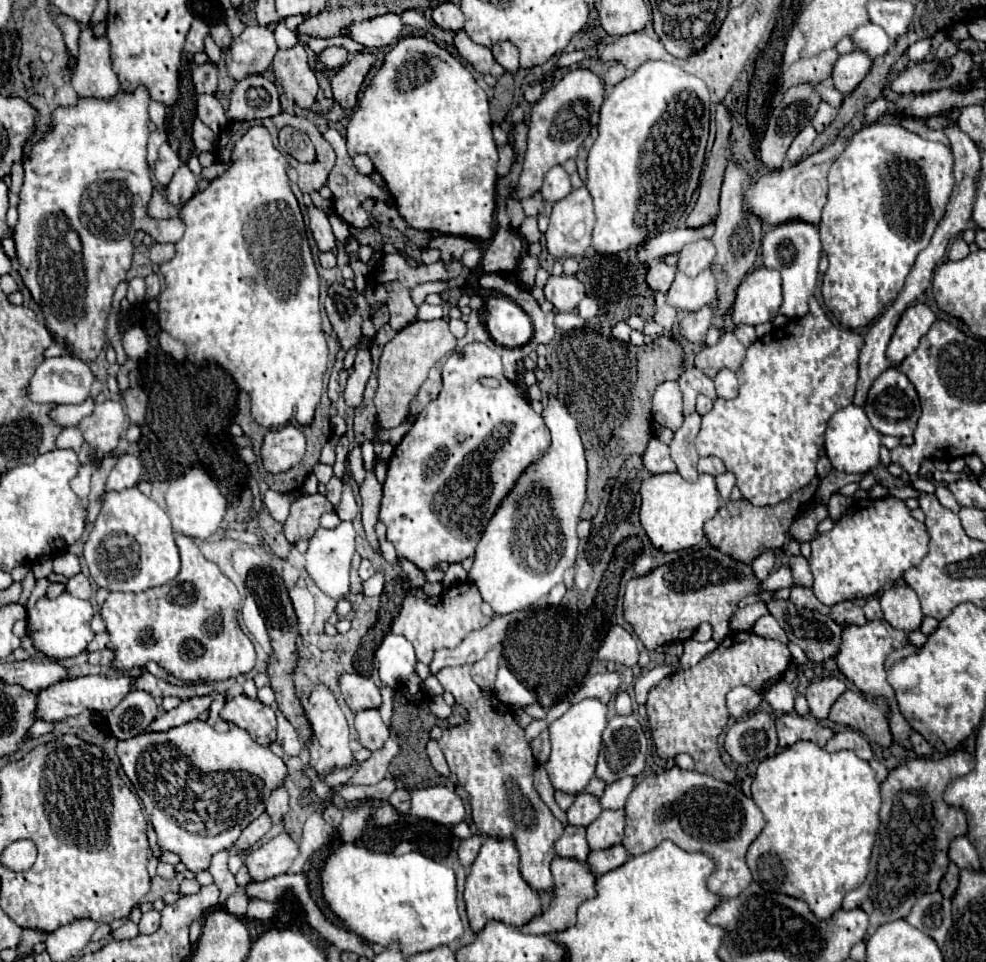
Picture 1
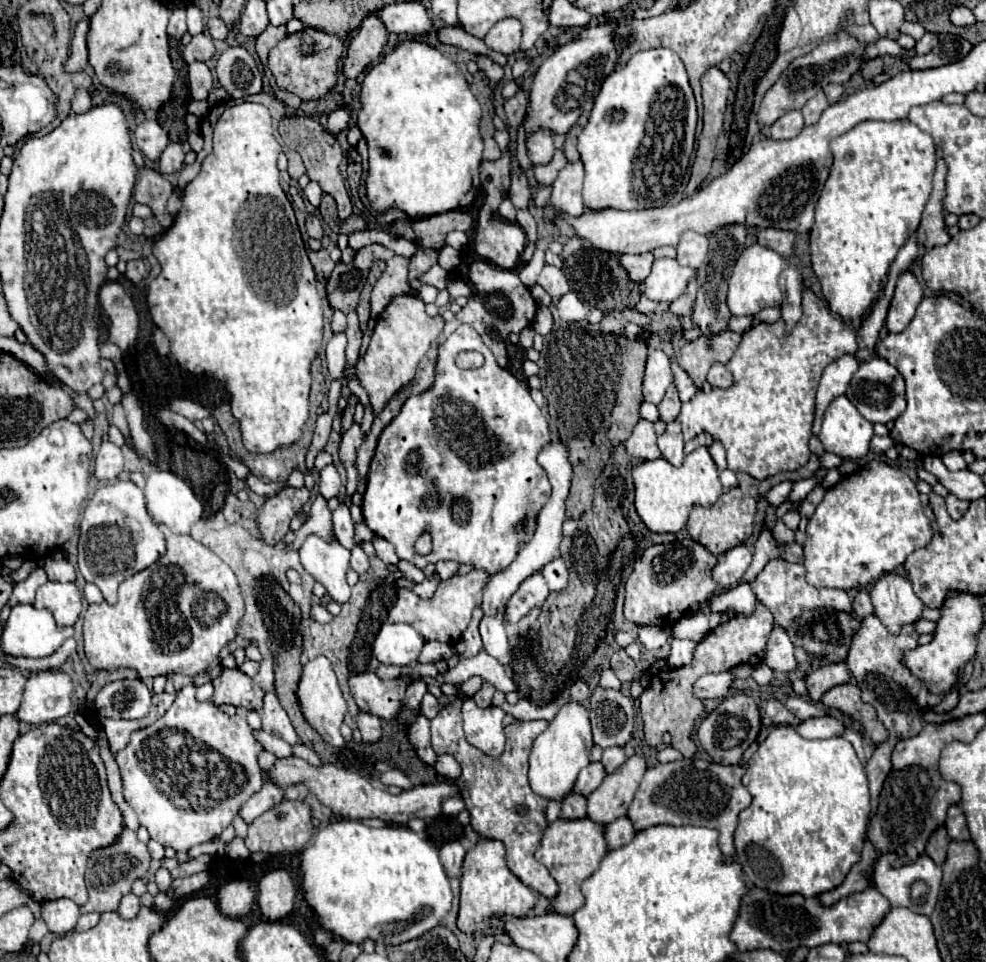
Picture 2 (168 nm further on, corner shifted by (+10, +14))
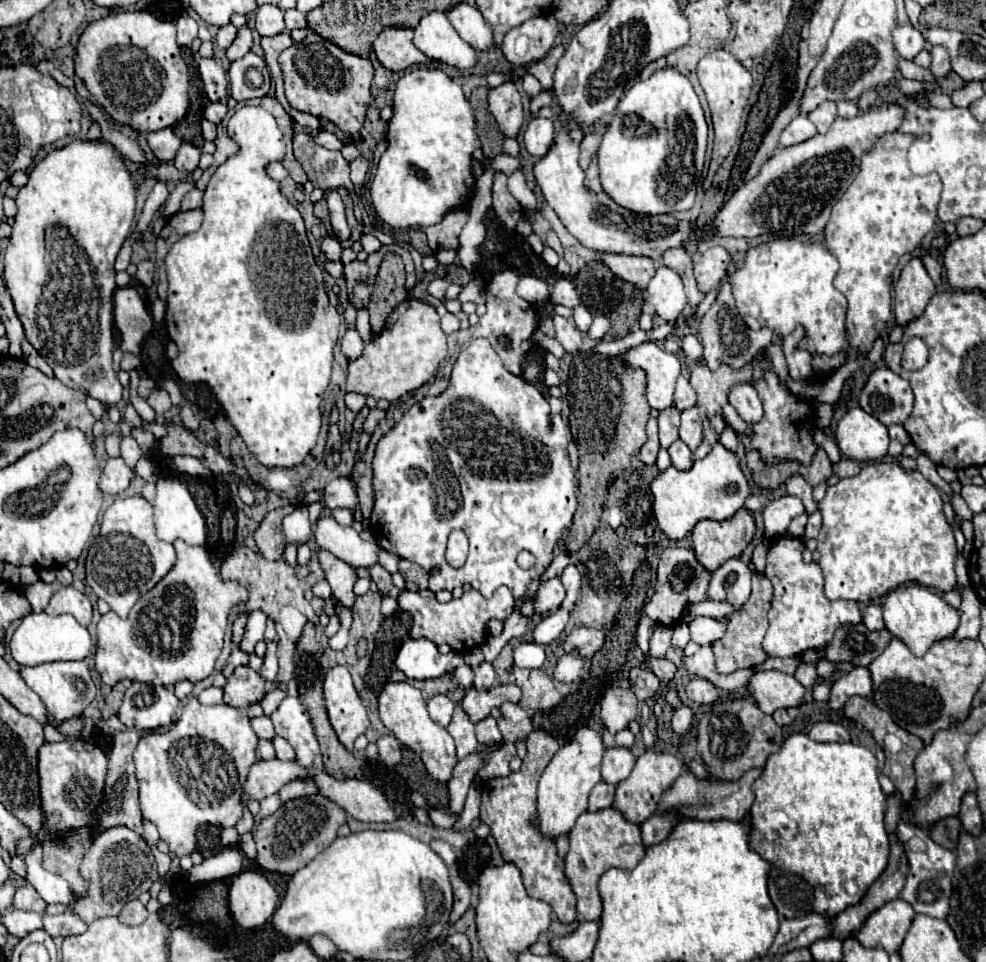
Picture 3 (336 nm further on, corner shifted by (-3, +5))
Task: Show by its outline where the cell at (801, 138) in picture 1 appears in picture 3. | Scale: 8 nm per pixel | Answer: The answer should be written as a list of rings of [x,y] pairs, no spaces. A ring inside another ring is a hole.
[[[796,116],[788,126],[786,130],[782,132],[780,136],[780,146],[794,146],[794,144],[800,144],[808,138],[812,138],[816,134],[816,126],[806,118],[806,116]]]

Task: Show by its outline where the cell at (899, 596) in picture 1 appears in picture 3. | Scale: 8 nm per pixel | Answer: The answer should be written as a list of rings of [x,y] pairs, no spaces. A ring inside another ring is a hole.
[[[918,584],[898,586],[896,590],[892,590],[886,596],[882,608],[884,608],[884,622],[886,622],[886,628],[890,630],[890,634],[898,636],[916,656],[924,656],[924,652],[932,646],[932,642],[950,638],[956,632],[958,620],[960,620],[956,610],[952,610],[938,594],[934,594],[934,592],[930,592],[930,588],[918,586]]]

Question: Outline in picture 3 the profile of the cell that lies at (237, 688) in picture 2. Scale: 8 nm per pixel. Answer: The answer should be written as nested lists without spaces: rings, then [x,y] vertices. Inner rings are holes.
[[[248,666],[236,668],[224,686],[224,702],[238,710],[262,702],[264,696],[266,696],[266,682],[258,672],[254,672]]]

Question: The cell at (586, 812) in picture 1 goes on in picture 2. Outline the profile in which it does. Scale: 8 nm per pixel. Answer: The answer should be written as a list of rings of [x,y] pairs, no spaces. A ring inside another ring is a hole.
[[[591,761],[587,767],[581,769],[577,783],[575,783],[575,793],[593,793],[593,789],[597,789],[597,785],[601,785],[601,781],[605,779],[605,767],[601,761]]]

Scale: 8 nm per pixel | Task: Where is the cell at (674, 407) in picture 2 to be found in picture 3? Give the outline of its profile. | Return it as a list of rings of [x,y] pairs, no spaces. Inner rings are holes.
[[[670,406],[660,412],[658,428],[660,428],[660,446],[668,448],[674,440],[678,440],[678,426],[680,426],[680,410]]]

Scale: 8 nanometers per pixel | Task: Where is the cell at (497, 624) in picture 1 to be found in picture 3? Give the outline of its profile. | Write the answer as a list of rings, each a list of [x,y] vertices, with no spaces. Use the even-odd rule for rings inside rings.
[[[550,578],[540,584],[536,596],[534,596],[534,616],[546,616],[560,608],[562,600],[566,596],[566,590],[560,582],[560,578]]]

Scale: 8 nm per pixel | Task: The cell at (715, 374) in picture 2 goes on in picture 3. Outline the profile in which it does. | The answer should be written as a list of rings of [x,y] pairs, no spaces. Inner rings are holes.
[[[734,384],[728,394],[728,402],[738,410],[744,422],[758,422],[762,418],[762,402],[750,384]]]

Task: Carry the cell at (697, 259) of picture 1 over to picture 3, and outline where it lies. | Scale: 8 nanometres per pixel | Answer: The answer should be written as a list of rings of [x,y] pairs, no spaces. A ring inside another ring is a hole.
[[[722,246],[708,248],[696,262],[694,262],[694,276],[698,282],[698,288],[702,292],[710,292],[720,286],[726,266],[730,262],[730,254]]]

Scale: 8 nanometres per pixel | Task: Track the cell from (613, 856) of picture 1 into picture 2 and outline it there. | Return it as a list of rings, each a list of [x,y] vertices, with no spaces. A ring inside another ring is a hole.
[[[619,817],[617,821],[605,825],[605,839],[607,839],[609,849],[617,849],[617,847],[631,843],[635,833],[637,833],[637,829],[633,827],[629,817]]]

